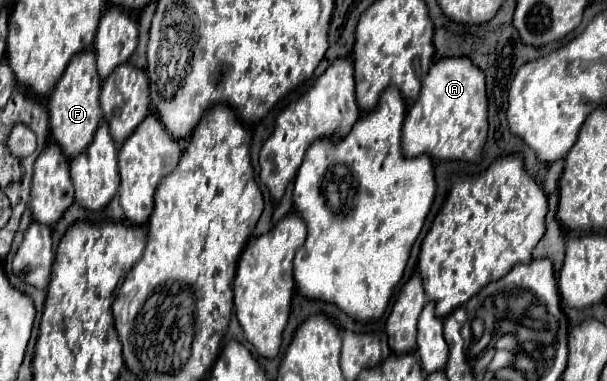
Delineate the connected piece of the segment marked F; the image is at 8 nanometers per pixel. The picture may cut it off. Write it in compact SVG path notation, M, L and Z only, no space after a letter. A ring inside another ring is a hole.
M82 51L72 57L68 69L56 83L56 89L50 97L48 111L50 111L50 133L52 139L60 145L62 153L72 159L72 155L78 155L92 143L92 135L96 133L96 127L102 119L100 109L100 77L96 75L96 55L94 51Z

